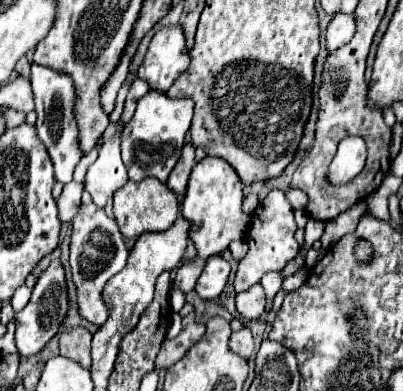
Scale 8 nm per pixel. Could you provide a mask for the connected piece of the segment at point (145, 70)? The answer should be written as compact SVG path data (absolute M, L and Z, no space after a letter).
M169 26L159 30L149 44L149 50L145 54L145 60L139 68L139 78L145 80L149 84L149 88L159 90L159 92L167 92L171 88L171 84L189 68L189 50L185 46L185 36L181 26Z

